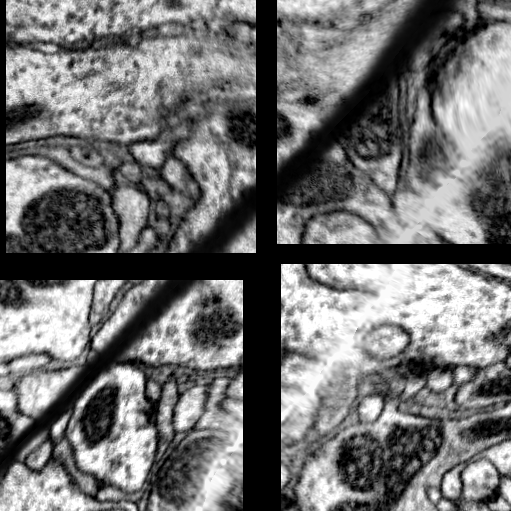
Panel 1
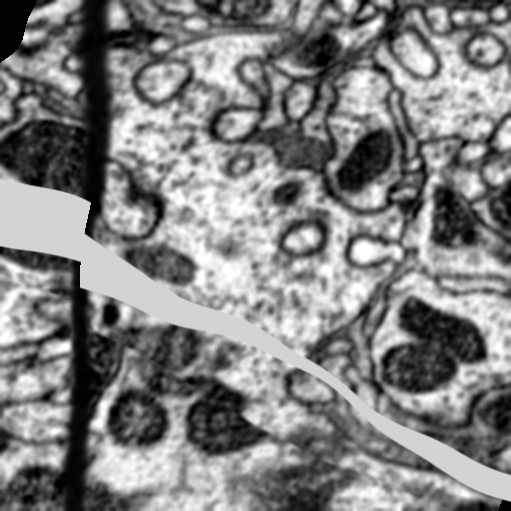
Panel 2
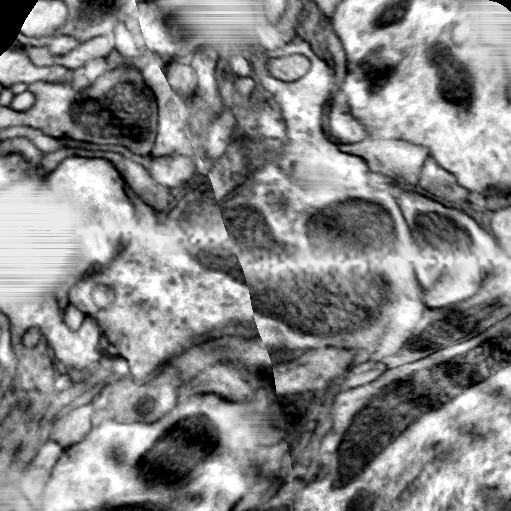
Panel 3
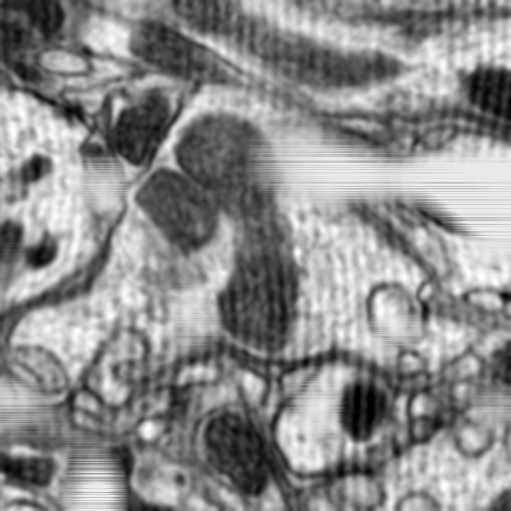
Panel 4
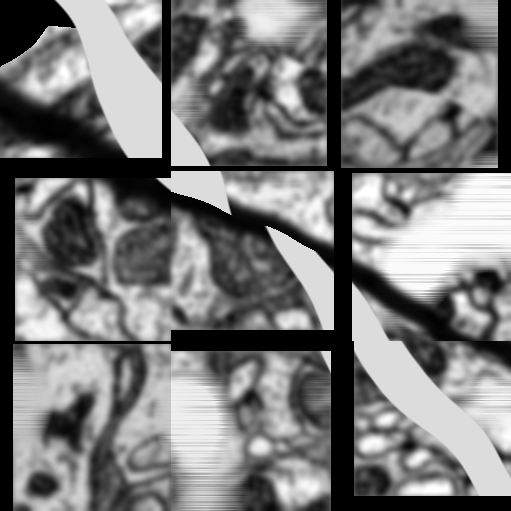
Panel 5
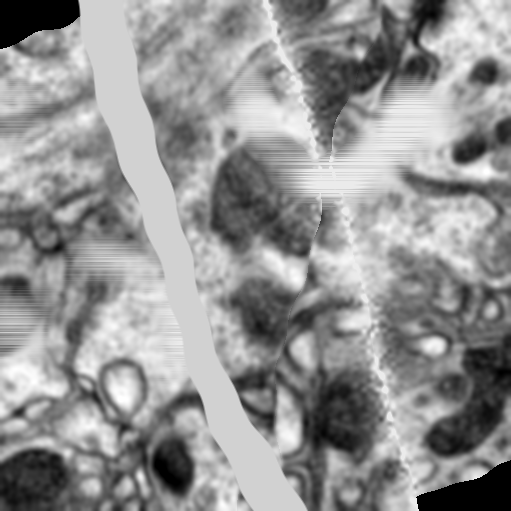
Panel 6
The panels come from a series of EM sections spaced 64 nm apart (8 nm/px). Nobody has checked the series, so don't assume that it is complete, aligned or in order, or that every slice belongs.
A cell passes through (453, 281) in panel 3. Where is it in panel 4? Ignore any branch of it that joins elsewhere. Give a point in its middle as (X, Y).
(152, 81)

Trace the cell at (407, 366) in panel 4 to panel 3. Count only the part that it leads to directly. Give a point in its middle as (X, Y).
(73, 316)

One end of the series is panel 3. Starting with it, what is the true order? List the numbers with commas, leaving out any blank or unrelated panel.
3, 5, 4, 6, 1, 2

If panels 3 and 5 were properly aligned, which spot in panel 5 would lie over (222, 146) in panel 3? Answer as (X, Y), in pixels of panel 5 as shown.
(231, 378)

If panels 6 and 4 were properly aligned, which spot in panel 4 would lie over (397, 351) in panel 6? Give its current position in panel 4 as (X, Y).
(178, 424)

